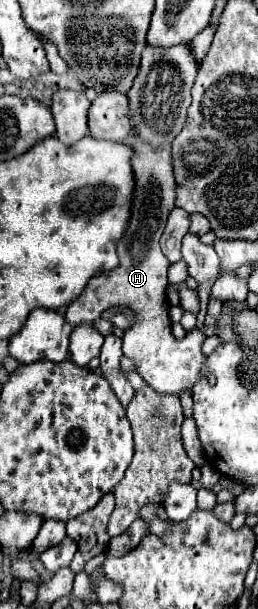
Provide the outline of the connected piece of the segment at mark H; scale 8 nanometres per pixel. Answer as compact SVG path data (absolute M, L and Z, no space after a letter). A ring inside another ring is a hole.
M139 138L131 144L135 150L133 170L135 170L135 200L129 228L119 242L117 250L121 256L121 264L97 278L91 278L85 286L83 294L67 306L65 320L71 326L93 324L101 318L107 308L131 308L135 312L135 324L125 332L123 354L135 362L137 374L157 392L163 394L181 394L183 390L191 390L199 378L199 372L205 364L205 356L201 352L201 344L205 336L198 328L187 331L185 338L177 342L171 334L169 320L169 300L165 288L169 260L163 256L159 238L165 228L165 220L173 210L175 202L175 178L171 168L171 146L153 148Z

